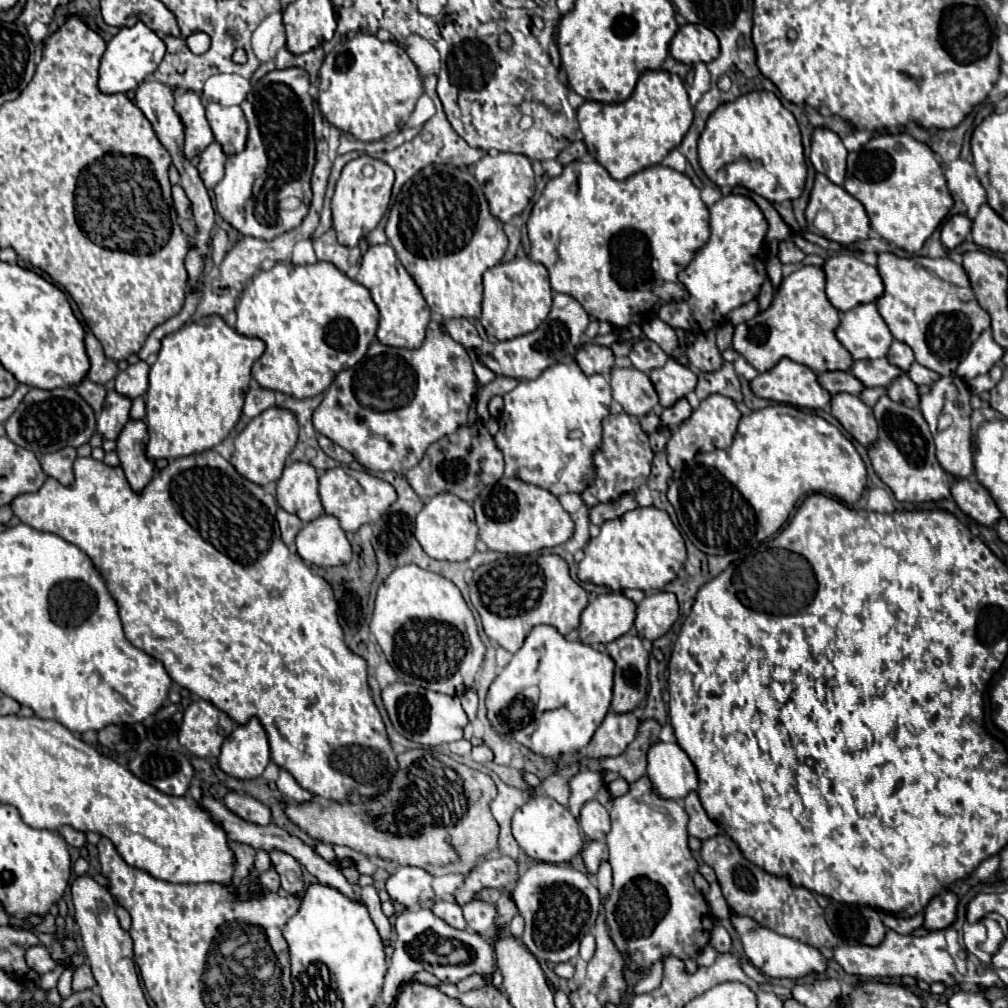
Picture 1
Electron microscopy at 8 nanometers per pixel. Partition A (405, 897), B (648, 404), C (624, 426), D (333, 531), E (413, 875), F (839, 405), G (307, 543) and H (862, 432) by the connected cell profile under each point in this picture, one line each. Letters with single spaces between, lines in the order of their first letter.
A E
B
C
D G
F H

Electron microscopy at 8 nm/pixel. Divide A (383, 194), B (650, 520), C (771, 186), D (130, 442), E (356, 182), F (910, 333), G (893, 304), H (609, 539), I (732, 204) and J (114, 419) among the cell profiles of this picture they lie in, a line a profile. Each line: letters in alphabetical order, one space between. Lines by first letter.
A E
B H
C
D
F G
I
J

